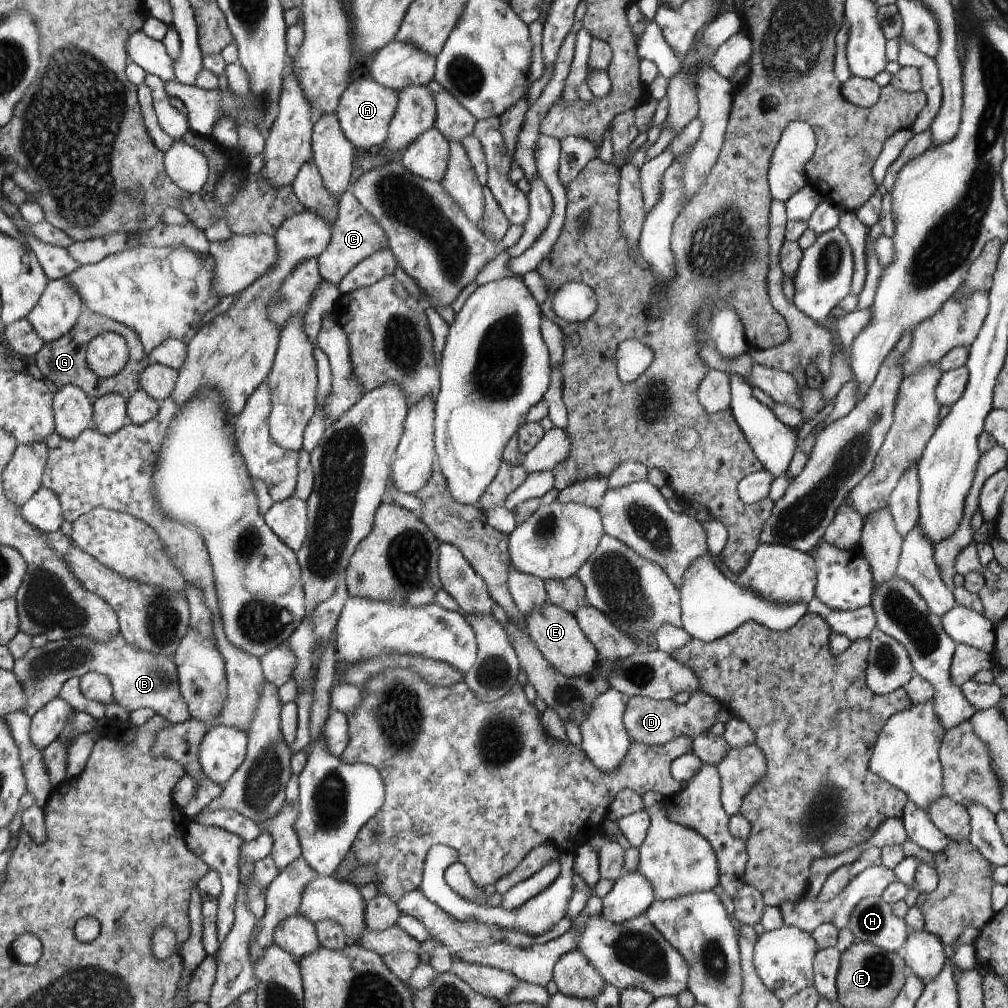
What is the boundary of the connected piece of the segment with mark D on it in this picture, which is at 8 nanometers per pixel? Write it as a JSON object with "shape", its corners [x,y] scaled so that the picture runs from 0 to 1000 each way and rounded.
{"shape":[[[690,687],[678,699],[668,694],[652,695],[637,690],[625,691],[621,698],[621,704],[617,708],[617,718],[621,722],[621,728],[627,736],[636,736],[643,740],[659,740],[669,732],[692,732],[700,729],[700,726],[710,718],[710,710],[716,700],[711,692],[698,687]]]}

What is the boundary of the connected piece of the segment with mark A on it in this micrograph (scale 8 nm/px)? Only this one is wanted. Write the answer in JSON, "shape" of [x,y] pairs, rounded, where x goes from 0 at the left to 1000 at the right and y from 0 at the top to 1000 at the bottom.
{"shape":[[[355,77],[355,79],[351,79],[351,81],[345,83],[343,89],[339,92],[335,107],[332,110],[335,123],[337,123],[337,127],[339,128],[339,133],[349,141],[351,147],[358,149],[367,149],[369,147],[371,149],[371,147],[379,145],[385,133],[386,120],[389,119],[389,115],[393,111],[393,103],[395,103],[394,89],[387,89],[386,87],[380,86],[371,78]]]}

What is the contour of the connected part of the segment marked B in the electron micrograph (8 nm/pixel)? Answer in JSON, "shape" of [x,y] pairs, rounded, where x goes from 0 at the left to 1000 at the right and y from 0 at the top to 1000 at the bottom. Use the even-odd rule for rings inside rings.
{"shape":[[[119,628],[105,639],[95,639],[89,633],[77,631],[68,636],[47,636],[42,643],[31,642],[20,655],[15,655],[12,663],[12,669],[26,688],[26,698],[20,706],[32,712],[50,694],[59,690],[66,675],[78,674],[89,666],[99,667],[109,675],[113,694],[128,707],[141,701],[151,702],[169,718],[181,718],[189,712],[178,684],[172,651],[153,651],[151,647],[137,645],[129,641]]]}

